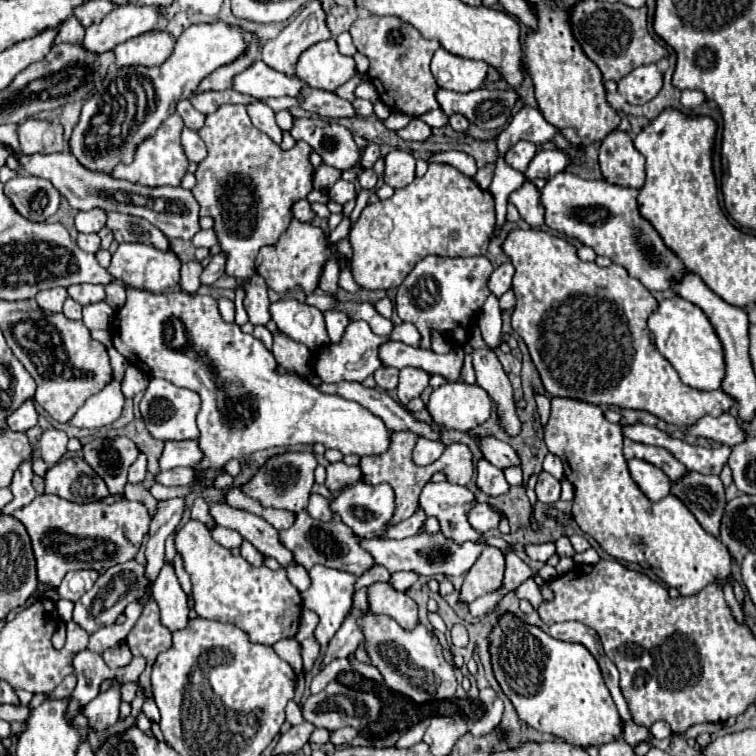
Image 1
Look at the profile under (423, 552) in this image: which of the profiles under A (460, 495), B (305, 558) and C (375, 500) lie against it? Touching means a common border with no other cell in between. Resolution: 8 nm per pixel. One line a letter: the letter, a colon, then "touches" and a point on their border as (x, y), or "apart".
A: touches (457, 543)
B: touches (365, 550)
C: touches (369, 537)

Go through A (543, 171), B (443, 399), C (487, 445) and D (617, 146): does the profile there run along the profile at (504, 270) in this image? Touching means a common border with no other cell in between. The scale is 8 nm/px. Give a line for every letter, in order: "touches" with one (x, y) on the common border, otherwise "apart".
A: apart
B: apart
C: apart
D: apart

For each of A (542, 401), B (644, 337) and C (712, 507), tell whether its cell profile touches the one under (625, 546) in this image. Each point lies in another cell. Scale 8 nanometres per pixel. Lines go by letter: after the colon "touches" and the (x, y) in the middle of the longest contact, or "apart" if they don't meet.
A: touches (550, 413)
B: touches (579, 399)
C: touches (693, 515)

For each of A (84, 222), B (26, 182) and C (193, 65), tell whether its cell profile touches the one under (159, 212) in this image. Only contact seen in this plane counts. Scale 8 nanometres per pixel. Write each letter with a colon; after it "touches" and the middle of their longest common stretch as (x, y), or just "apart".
A: touches (94, 208)
B: touches (45, 179)
C: touches (84, 166)

